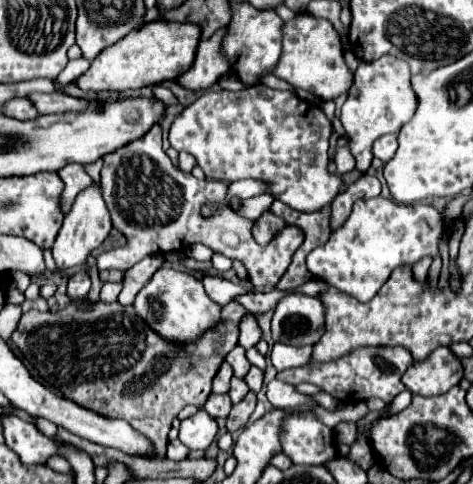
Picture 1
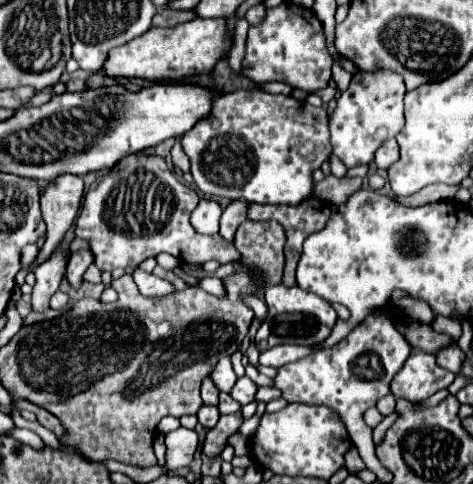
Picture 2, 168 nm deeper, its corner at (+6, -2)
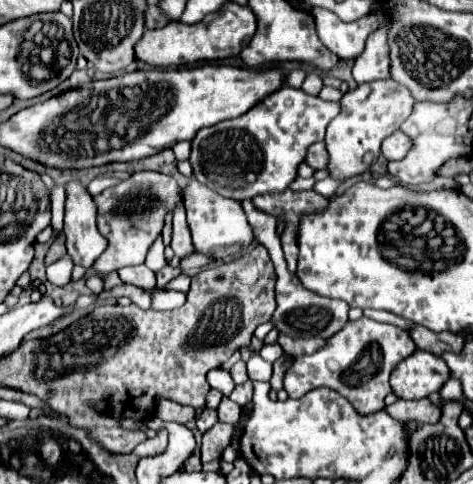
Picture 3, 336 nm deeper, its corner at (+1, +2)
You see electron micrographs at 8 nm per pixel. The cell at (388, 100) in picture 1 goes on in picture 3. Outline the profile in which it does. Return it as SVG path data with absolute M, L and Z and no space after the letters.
M375 80L369 84L359 84L355 90L345 92L341 98L341 112L331 120L325 138L329 152L329 176L345 182L369 170L369 166L381 154L379 146L383 138L391 136L401 126L401 122L409 118L413 102L415 100L409 96L409 90L395 80Z

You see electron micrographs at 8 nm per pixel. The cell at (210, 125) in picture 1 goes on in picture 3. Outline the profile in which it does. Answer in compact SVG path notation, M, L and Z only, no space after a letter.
M283 86L275 94L267 96L261 104L251 108L245 116L225 120L197 132L197 136L191 140L191 158L189 158L193 166L193 176L201 184L219 192L221 196L235 200L253 198L265 192L283 192L297 178L297 166L305 160L307 148L313 142L325 140L325 128L339 114L339 110L341 110L339 102L327 102L321 100L319 96L305 94L301 88Z

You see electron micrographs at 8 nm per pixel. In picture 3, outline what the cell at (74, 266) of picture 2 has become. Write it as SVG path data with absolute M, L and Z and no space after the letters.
M77 180L67 184L65 198L65 246L73 262L91 268L93 260L107 248L107 240L97 230L97 206L89 190Z

